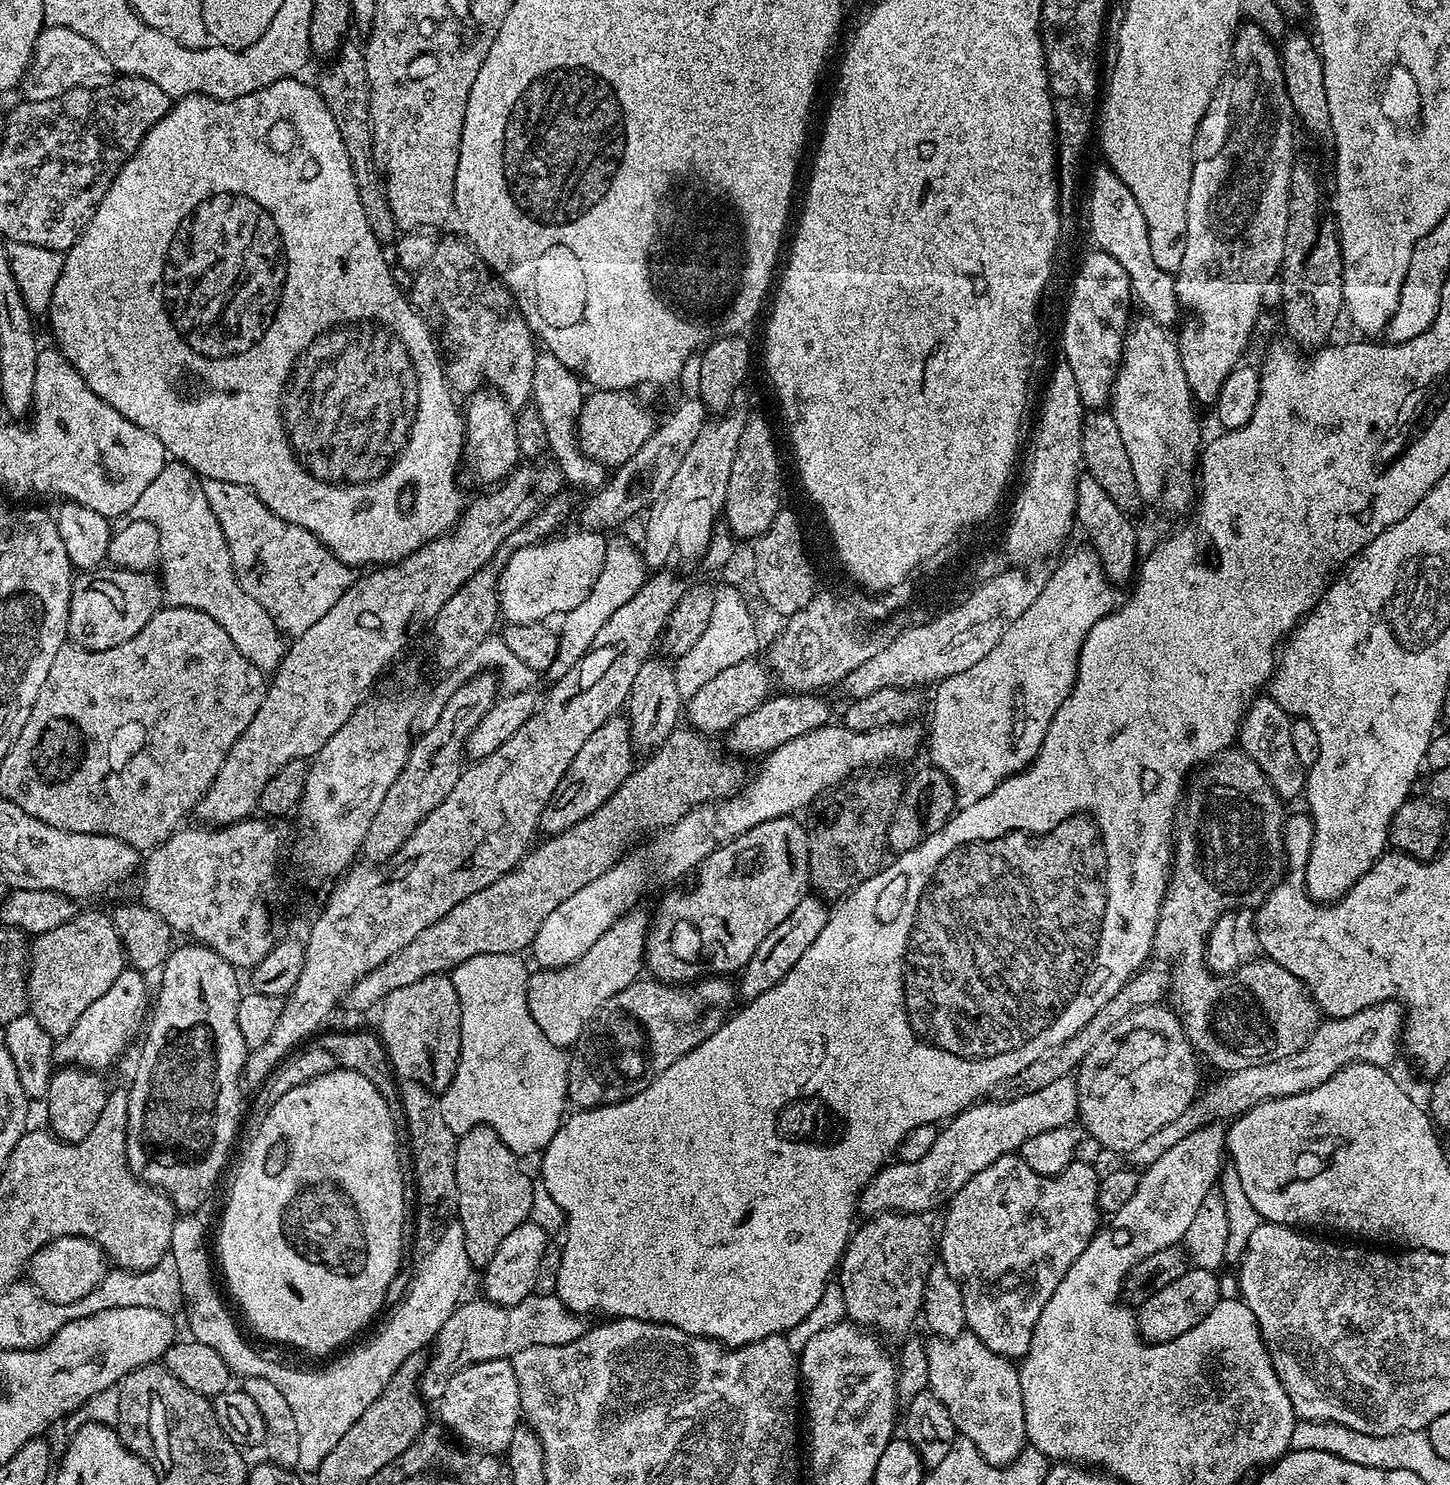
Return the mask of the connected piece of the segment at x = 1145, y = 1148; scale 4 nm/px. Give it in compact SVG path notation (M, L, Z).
M1385 1000L1374 1006L1360 1008L1350 1015L1323 1019L1302 1050L1261 1066L1250 1066L1221 1075L1174 1122L1168 1122L1155 1134L1128 1154L1129 1163L1137 1169L1152 1165L1175 1143L1208 1124L1233 1119L1248 1112L1262 1101L1306 1093L1326 1082L1348 1064L1363 1063L1391 1067L1400 1052L1405 1011L1399 1001Z

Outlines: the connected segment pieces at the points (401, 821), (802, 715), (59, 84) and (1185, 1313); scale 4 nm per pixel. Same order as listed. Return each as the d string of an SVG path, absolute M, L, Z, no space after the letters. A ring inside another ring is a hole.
M495 675L475 676L454 692L450 702L446 702L446 710L442 710L439 722L415 737L406 758L406 766L402 766L402 774L398 774L398 778L394 778L394 786L386 790L386 798L382 798L382 806L378 806L378 814L374 814L370 830L366 830L362 849L365 861L383 862L392 857L406 842L406 838L414 834L426 814L430 814L430 810L444 801L450 790L454 790L466 764L468 736L492 709L497 696L498 680Z
M797 692L795 694L769 695L767 700L758 705L745 718L730 728L725 735L725 749L735 757L757 756L757 758L768 755L778 746L790 742L790 738L798 738L802 734L810 734L812 730L824 727L833 719L828 704L823 700L823 695L810 692Z
M45 26L38 34L32 51L32 61L28 63L28 71L19 80L18 88L19 91L24 91L25 101L53 100L62 93L69 92L71 88L111 77L113 72L110 58L106 58L106 54L102 54L102 50L98 50L98 46L90 42L90 38L82 38L82 34L62 26Z
M1192 1266L1186 1274L1182 1274L1182 1278L1174 1278L1170 1286L1162 1286L1158 1294L1146 1298L1146 1302L1139 1305L1136 1318L1141 1337L1154 1344L1165 1344L1186 1334L1186 1330L1194 1330L1194 1326L1198 1326L1198 1322L1202 1322L1202 1318L1206 1318L1206 1314L1210 1314L1210 1310L1221 1302L1218 1276L1210 1269Z

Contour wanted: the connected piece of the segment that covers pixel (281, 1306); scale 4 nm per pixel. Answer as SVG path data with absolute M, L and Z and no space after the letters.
M336 1066L332 1071L313 1078L302 1085L294 1086L275 1102L268 1113L260 1117L255 1125L256 1134L248 1144L248 1149L244 1152L244 1157L240 1160L240 1165L236 1168L236 1177L232 1180L232 1189L228 1192L228 1205L224 1208L224 1217L220 1220L220 1268L224 1271L224 1280L228 1283L228 1288L232 1291L234 1299L240 1303L240 1308L244 1311L244 1316L265 1336L268 1340L277 1340L280 1344L289 1344L292 1348L301 1348L304 1352L309 1352L312 1356L324 1356L327 1352L335 1350L339 1344L344 1344L355 1332L360 1332L376 1316L376 1311L384 1304L384 1295L388 1292L388 1287L392 1284L392 1279L396 1276L396 1271L400 1268L400 1255L404 1252L404 1180L406 1174L400 1169L401 1145L396 1144L396 1123L397 1121L390 1114L382 1094L374 1090L374 1082L367 1078L362 1078L362 1074L351 1072L348 1068Z

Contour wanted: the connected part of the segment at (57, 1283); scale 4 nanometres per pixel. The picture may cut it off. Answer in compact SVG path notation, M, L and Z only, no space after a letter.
M60 1236L57 1240L49 1240L32 1255L30 1268L33 1268L32 1276L36 1279L34 1287L40 1295L55 1304L70 1304L93 1292L103 1282L110 1271L110 1261L93 1240Z

